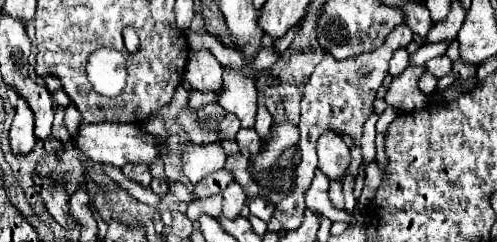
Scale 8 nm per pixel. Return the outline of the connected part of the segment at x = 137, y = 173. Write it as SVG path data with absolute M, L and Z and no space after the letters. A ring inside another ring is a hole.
M129 162L129 164L125 164L121 170L123 170L123 174L125 174L127 178L133 178L135 182L139 182L139 184L143 184L143 186L149 186L151 180L153 180L147 164L143 164L143 162Z

